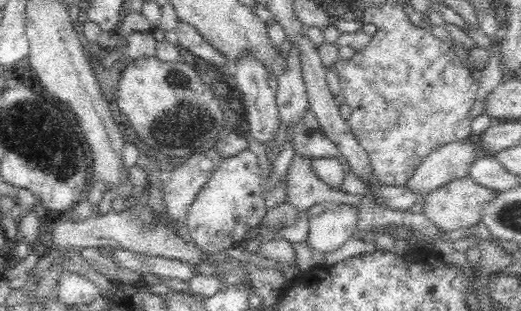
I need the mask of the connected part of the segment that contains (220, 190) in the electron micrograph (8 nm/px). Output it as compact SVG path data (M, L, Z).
M250 150L225 158L186 213L186 238L211 253L225 251L243 242L247 231L255 228L267 215L268 208L260 187L262 173L256 155Z

